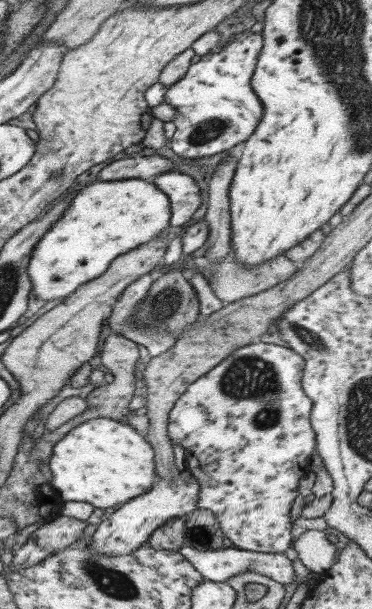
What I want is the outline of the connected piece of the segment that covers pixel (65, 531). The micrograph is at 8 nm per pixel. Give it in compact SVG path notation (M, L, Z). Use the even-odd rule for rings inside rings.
M60 514L43 523L39 529L31 533L31 536L35 536L35 540L47 552L54 553L75 543L85 533L87 527L88 520L83 521Z

